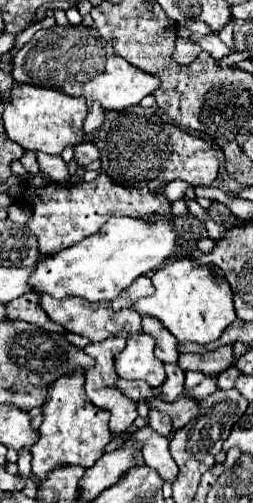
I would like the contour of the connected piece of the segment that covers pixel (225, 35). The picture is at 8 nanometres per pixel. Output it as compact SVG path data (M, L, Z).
M232 19L218 34L222 42L230 48L232 52L236 52L236 48L234 46L233 41L233 26L234 19Z

